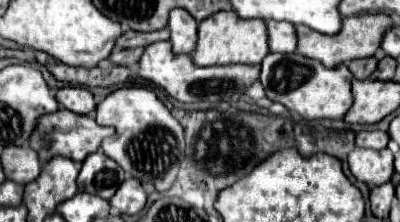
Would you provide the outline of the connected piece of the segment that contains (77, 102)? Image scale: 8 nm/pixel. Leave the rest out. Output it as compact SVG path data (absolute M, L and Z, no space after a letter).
M63 87L57 91L57 103L73 113L91 115L95 111L93 95L83 87Z

